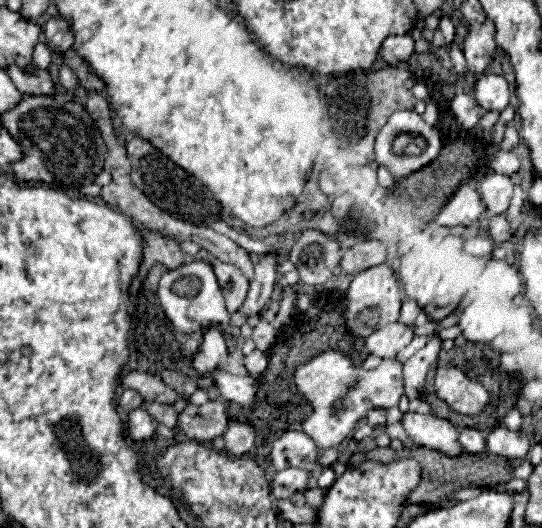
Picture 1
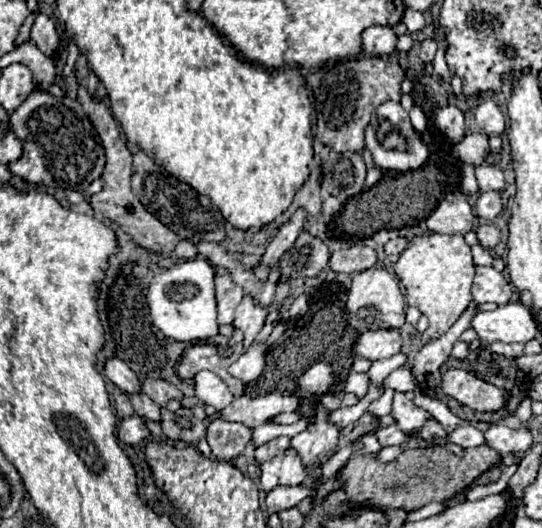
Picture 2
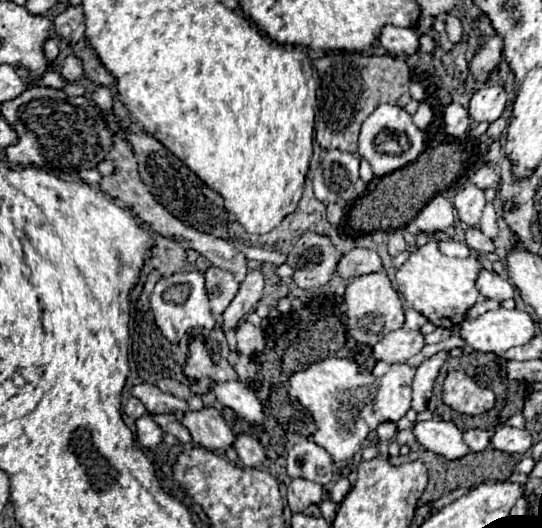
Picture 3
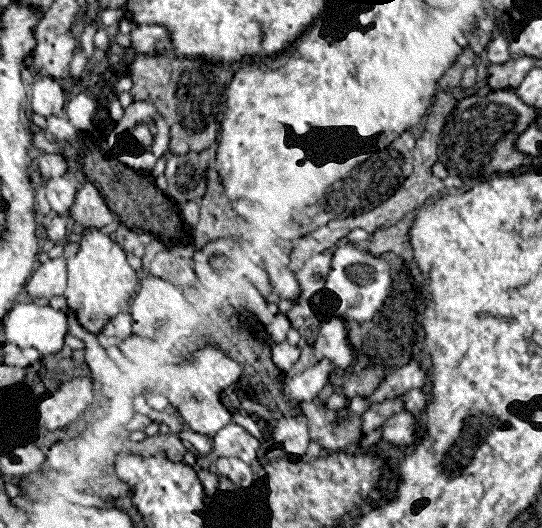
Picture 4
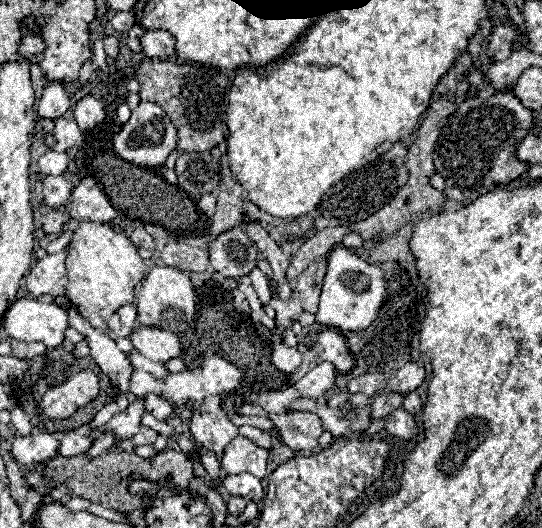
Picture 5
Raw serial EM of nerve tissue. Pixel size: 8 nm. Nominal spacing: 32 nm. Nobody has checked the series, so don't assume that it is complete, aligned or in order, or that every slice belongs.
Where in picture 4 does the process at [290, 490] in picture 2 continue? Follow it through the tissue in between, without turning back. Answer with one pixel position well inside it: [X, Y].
[239, 472]

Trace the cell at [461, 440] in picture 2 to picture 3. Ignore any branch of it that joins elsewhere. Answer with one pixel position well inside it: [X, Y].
[478, 440]

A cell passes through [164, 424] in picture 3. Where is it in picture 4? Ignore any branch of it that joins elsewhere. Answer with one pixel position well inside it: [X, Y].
[376, 416]

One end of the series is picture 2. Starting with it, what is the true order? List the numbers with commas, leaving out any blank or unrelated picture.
2, 5, 4, 1, 3

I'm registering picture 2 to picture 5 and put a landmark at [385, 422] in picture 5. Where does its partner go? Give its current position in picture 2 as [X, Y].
[151, 428]

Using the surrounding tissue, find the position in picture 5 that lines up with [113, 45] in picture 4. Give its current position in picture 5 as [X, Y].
[122, 49]

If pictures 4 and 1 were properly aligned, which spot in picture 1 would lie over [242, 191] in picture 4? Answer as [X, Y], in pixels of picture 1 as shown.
[286, 187]

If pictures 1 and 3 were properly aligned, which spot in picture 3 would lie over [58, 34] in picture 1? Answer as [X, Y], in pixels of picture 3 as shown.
[65, 29]

